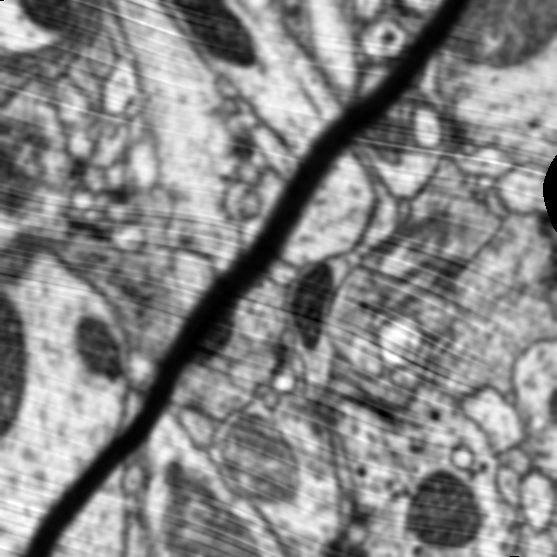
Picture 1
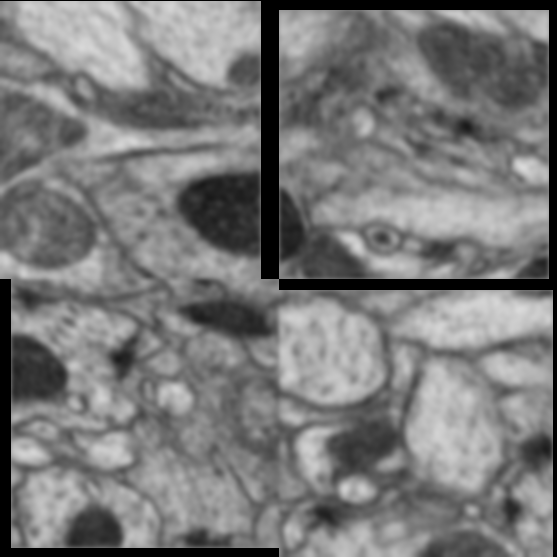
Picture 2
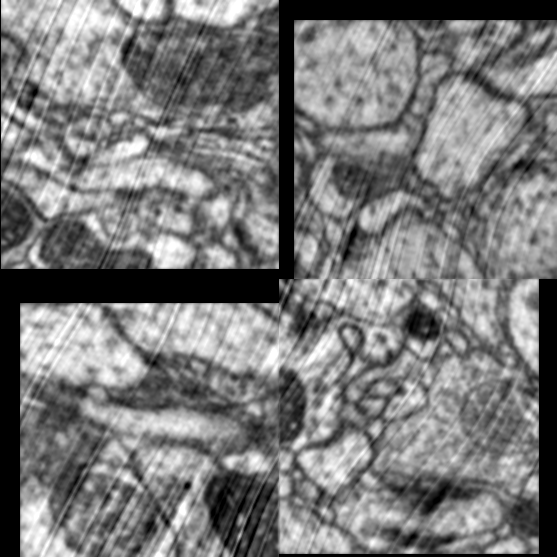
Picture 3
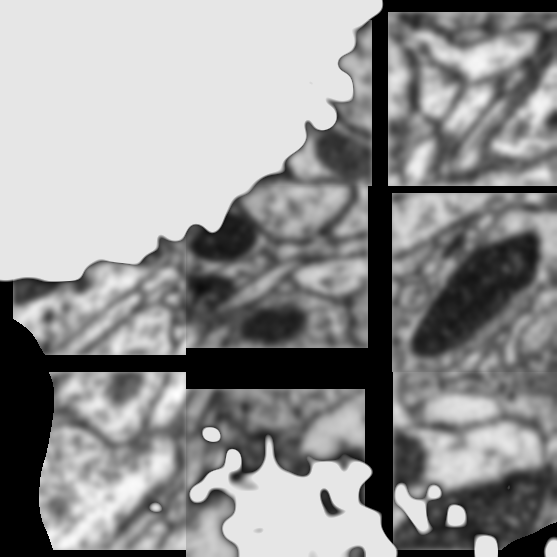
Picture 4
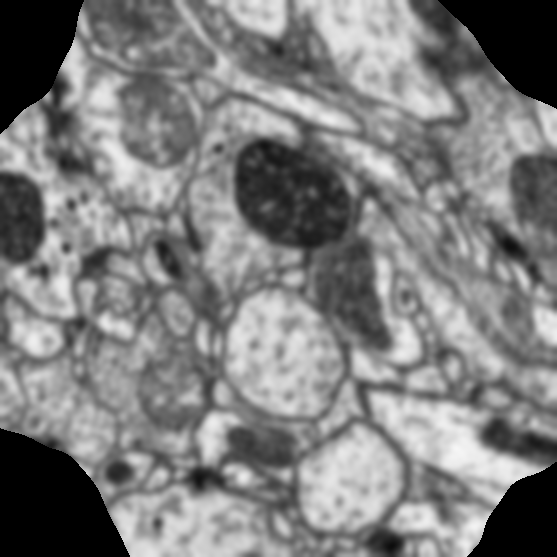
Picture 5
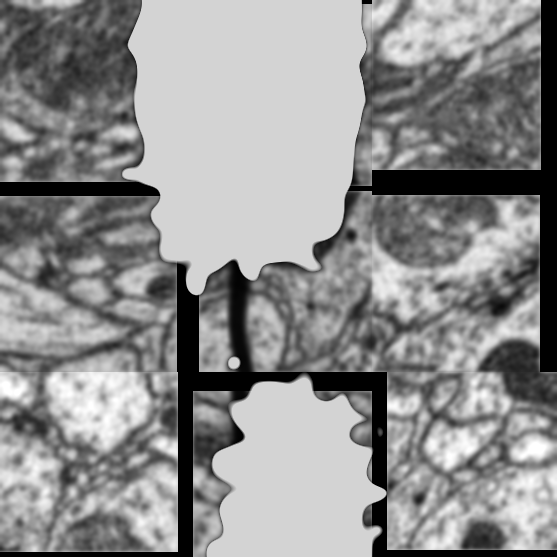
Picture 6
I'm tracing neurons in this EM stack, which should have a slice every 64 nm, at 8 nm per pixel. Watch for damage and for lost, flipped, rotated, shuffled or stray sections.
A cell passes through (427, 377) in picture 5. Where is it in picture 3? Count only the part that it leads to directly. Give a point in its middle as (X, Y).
(214, 264)

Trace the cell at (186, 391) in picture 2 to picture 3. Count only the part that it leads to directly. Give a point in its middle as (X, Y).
(406, 400)

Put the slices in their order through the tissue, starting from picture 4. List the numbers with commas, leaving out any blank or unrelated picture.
4, 1, 2, 5, 6, 3

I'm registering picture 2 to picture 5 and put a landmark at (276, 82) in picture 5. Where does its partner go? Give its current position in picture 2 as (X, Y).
(161, 126)

